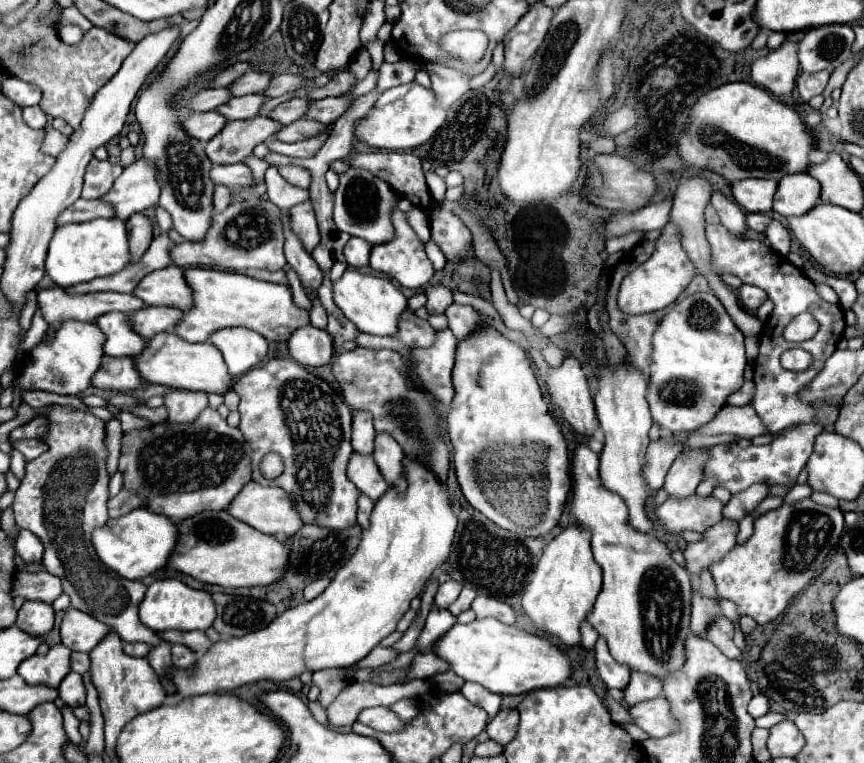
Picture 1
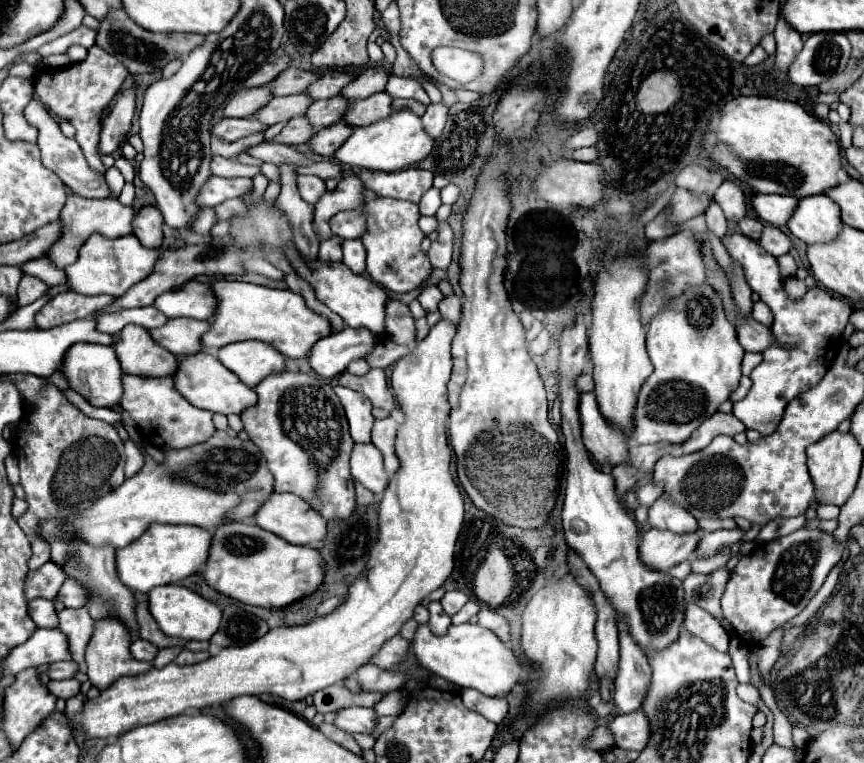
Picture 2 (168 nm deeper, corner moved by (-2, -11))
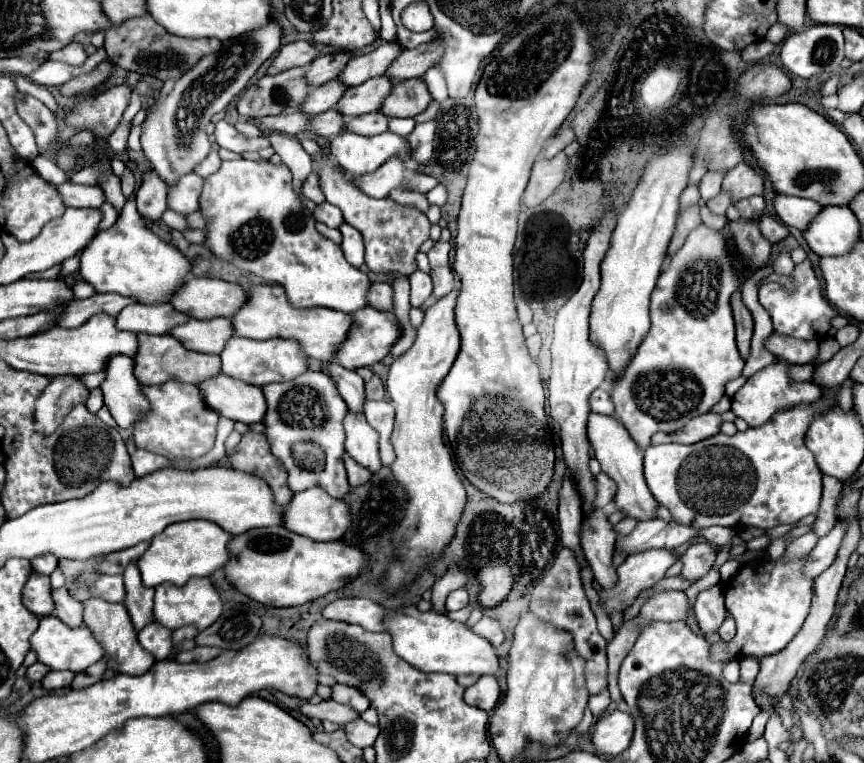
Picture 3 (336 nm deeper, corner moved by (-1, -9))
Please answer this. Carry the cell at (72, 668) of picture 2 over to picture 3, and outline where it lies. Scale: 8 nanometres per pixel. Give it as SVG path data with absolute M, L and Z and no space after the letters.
M34 663L32 667L28 667L26 675L28 675L32 681L42 681L48 671L52 671L48 665L44 665L44 663Z

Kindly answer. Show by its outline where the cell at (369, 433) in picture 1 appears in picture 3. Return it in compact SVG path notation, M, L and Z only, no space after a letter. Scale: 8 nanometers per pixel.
M330 363L330 377L336 381L340 397L346 401L348 409L356 415L362 413L364 409L364 381L356 371L348 371L336 363Z

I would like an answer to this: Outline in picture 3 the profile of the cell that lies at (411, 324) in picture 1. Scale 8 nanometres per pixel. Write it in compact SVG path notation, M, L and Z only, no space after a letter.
M372 283L368 291L368 303L378 311L394 311L394 291L388 283Z

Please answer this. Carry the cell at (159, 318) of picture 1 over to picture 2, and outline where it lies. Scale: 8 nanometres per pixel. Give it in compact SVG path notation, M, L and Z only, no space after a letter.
M169 319L165 327L159 327L157 331L149 331L161 347L165 345L173 355L193 355L203 351L201 337L209 331L209 321L197 321L197 319Z

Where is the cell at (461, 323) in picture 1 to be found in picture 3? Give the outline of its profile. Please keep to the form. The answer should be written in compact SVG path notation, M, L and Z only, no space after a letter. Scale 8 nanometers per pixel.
M436 241L434 247L428 251L430 259L430 277L434 281L434 299L440 299L452 289L456 289L454 273L450 269L450 243L446 241Z

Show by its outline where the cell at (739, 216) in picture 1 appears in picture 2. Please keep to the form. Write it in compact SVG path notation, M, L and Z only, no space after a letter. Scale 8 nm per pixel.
M723 181L719 185L719 189L715 191L715 201L725 211L725 217L729 221L733 221L733 223L737 223L741 219L741 215L747 213L745 191L737 183L733 183L733 181Z

